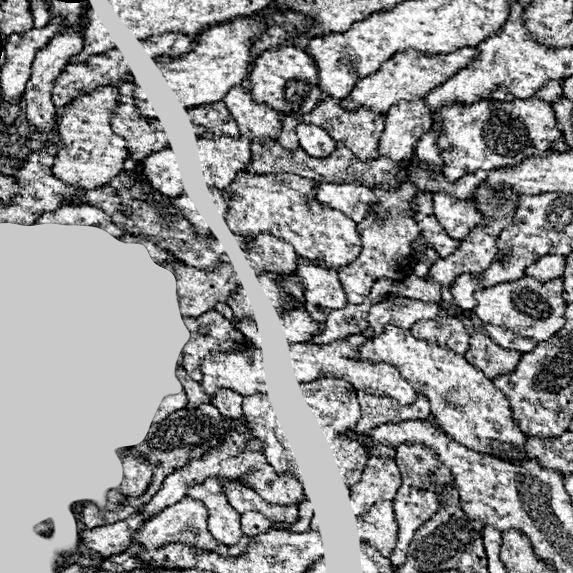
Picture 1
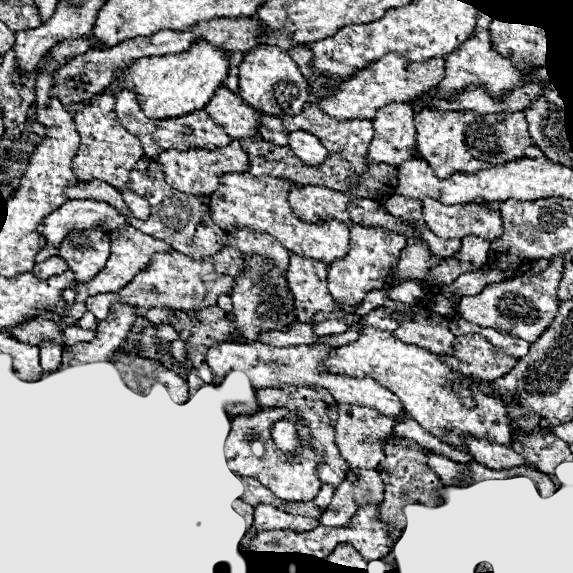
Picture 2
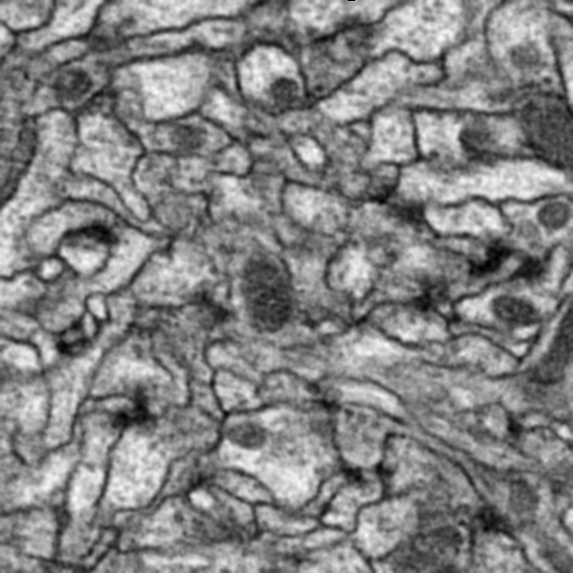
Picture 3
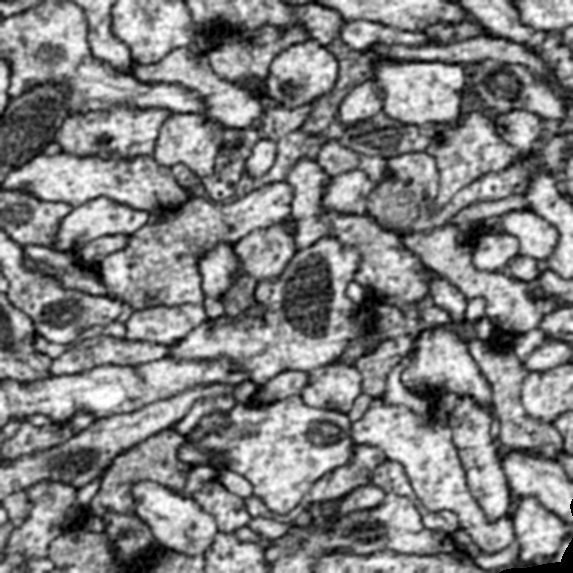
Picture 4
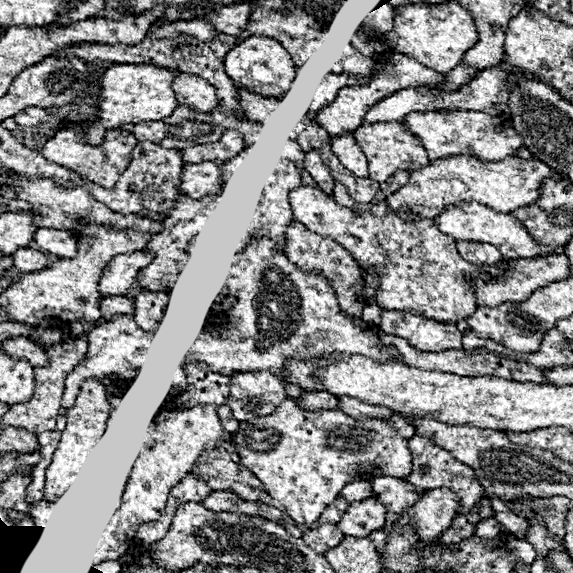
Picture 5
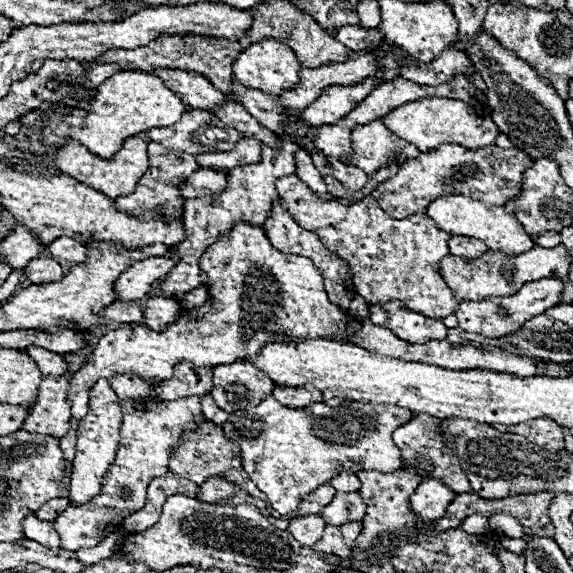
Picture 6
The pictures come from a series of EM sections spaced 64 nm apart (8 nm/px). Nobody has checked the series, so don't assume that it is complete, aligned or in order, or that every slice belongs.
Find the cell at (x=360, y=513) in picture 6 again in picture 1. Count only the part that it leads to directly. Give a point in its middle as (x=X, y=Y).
(x=381, y=480)

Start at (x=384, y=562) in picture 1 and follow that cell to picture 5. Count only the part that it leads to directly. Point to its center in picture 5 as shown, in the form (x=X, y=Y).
(x=357, y=565)

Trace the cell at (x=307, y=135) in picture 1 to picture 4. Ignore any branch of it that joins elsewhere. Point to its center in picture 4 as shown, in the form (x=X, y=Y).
(x=261, y=157)

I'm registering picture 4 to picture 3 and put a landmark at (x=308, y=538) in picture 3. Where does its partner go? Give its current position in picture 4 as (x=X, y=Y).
(x=264, y=538)

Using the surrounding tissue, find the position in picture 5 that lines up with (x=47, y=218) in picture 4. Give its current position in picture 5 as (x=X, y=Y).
(x=533, y=223)

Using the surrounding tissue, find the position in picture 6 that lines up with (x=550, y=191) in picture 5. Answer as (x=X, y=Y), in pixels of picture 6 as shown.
(x=541, y=186)

